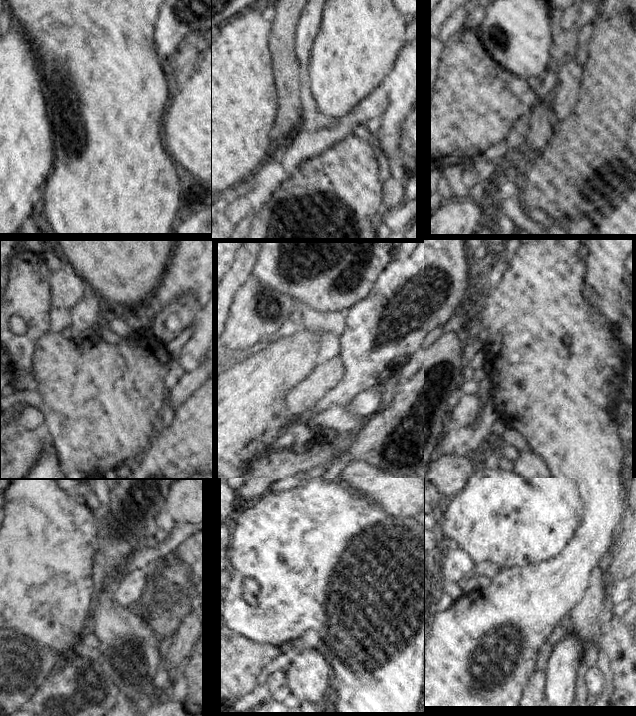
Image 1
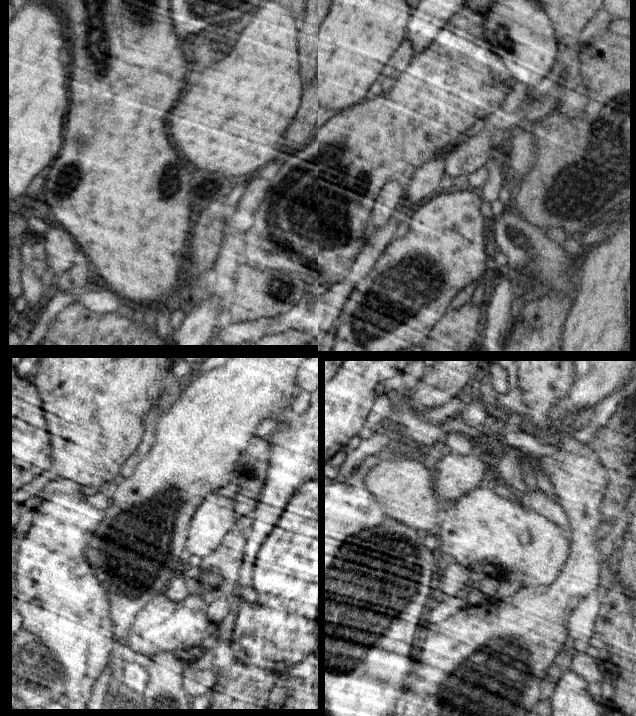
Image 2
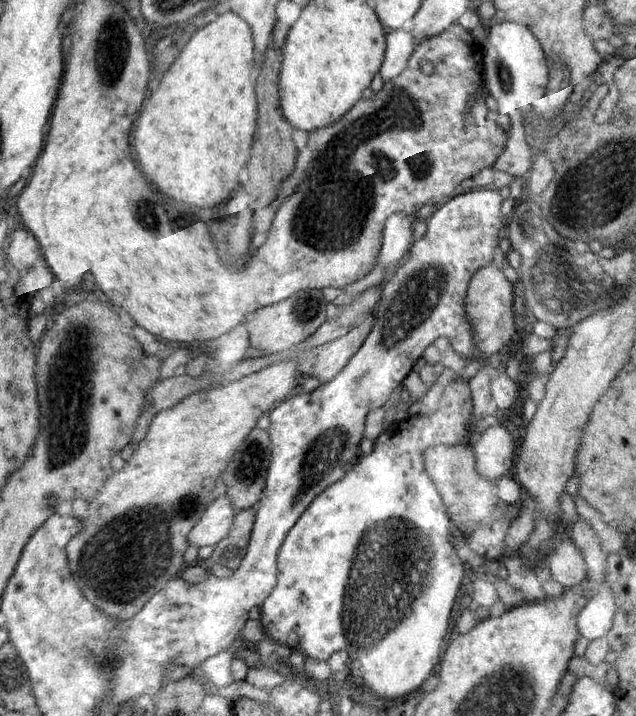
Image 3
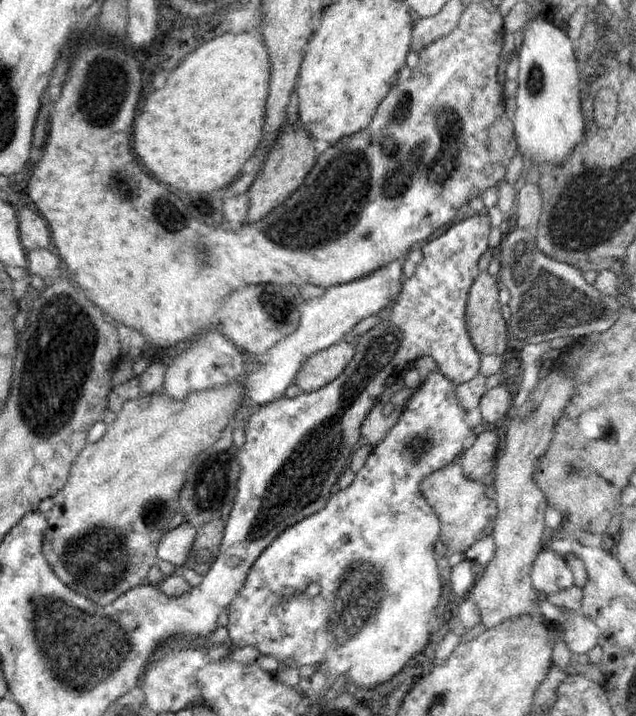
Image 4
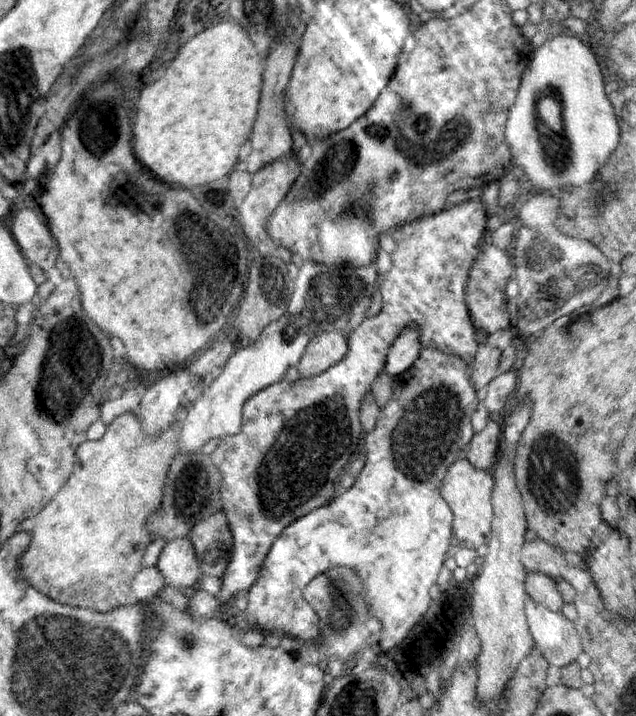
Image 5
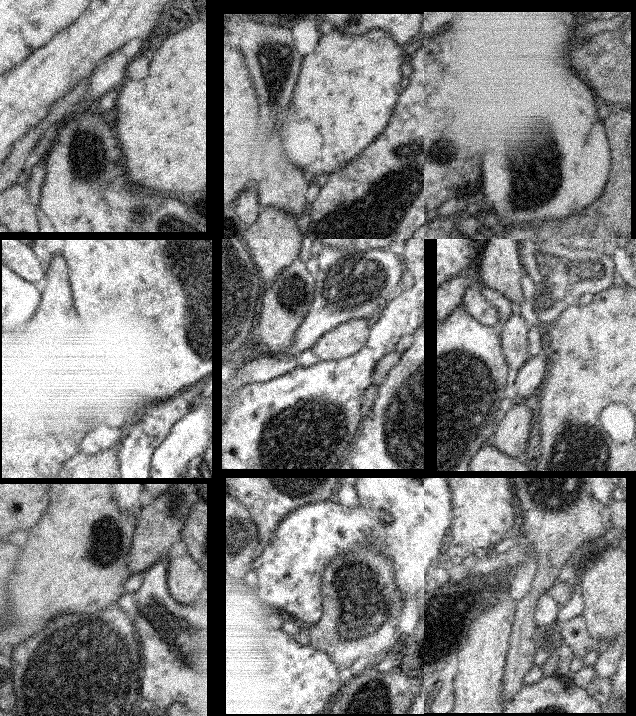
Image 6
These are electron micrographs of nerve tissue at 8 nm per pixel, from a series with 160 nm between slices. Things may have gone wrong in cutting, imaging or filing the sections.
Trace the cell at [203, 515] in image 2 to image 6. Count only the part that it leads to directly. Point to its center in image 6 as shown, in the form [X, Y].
[186, 580]

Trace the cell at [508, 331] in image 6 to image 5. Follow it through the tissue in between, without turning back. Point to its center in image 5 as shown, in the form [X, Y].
[483, 370]

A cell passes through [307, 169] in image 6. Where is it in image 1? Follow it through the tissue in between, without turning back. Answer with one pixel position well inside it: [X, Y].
[361, 31]

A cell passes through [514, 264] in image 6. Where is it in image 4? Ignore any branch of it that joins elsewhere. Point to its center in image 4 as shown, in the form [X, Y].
[488, 329]

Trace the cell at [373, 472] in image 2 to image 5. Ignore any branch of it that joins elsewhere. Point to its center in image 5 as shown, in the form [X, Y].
[468, 493]

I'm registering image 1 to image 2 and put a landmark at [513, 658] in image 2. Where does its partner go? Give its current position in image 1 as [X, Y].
[510, 651]

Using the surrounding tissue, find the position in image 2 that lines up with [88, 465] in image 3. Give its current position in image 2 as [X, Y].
[85, 470]

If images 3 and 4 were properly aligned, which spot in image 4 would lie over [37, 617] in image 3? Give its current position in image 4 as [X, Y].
[20, 605]

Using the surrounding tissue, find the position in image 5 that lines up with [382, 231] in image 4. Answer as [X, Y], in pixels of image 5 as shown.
[361, 220]

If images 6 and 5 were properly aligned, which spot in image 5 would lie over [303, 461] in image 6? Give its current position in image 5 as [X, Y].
[295, 473]

